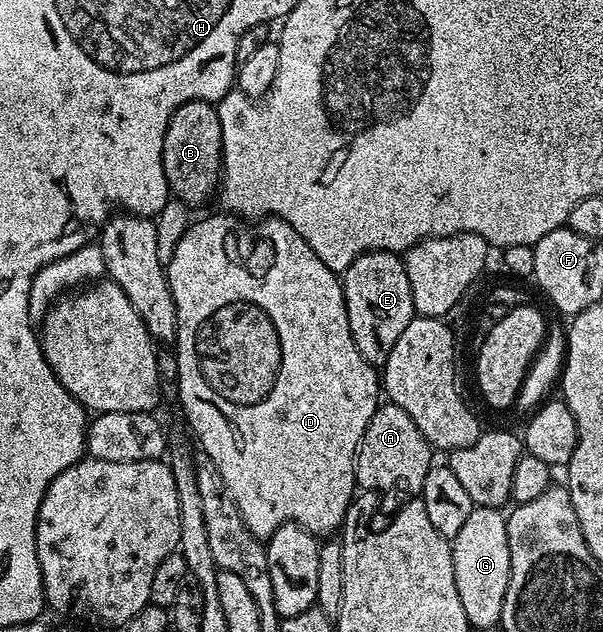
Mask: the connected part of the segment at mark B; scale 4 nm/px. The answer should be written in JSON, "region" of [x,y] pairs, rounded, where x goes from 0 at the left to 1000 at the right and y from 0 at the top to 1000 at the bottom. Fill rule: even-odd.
{"region":[[[335,157],[312,160],[285,179],[272,210],[269,259],[284,304],[310,324],[335,321],[365,296],[368,274],[368,199],[360,168]]]}

